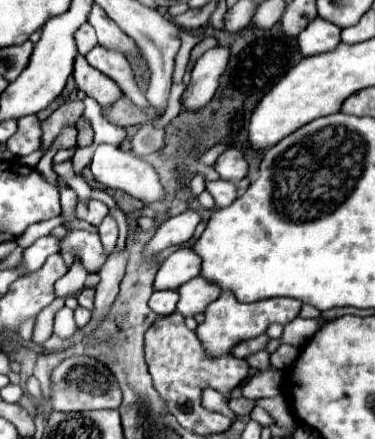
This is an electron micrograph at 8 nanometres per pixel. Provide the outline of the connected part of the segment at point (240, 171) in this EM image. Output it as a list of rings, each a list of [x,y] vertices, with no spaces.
[[[231,147],[217,159],[215,171],[221,175],[221,179],[225,179],[225,181],[235,179],[235,183],[237,183],[247,175],[247,161],[239,149]]]

